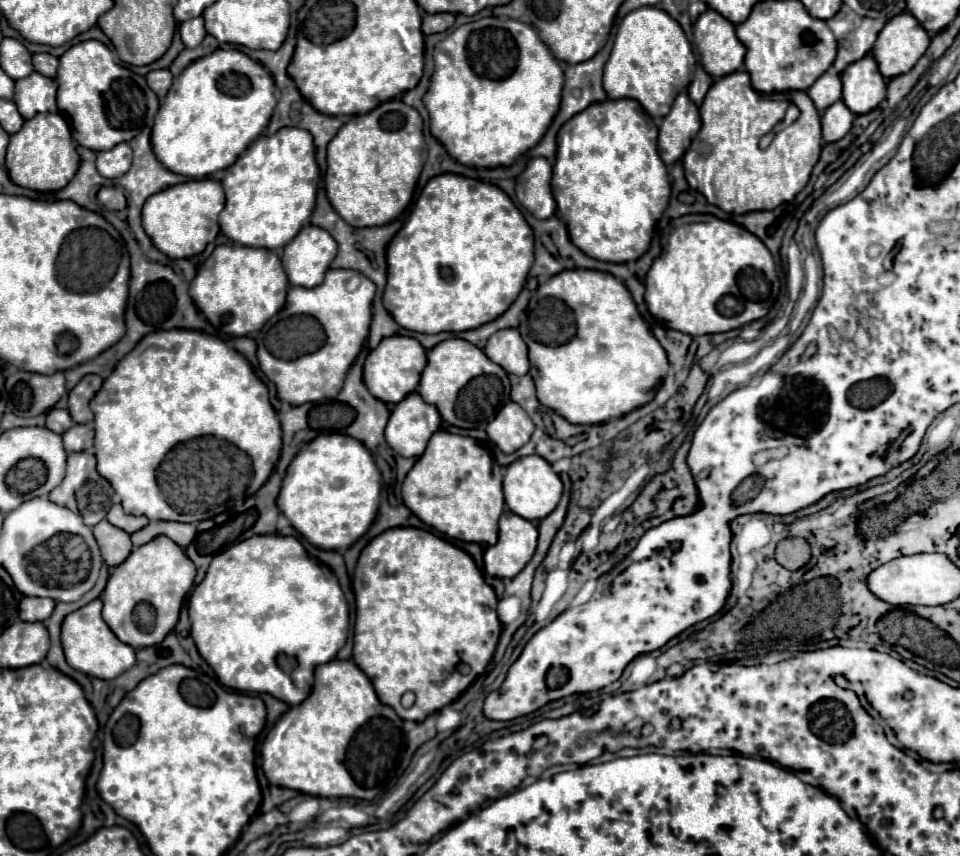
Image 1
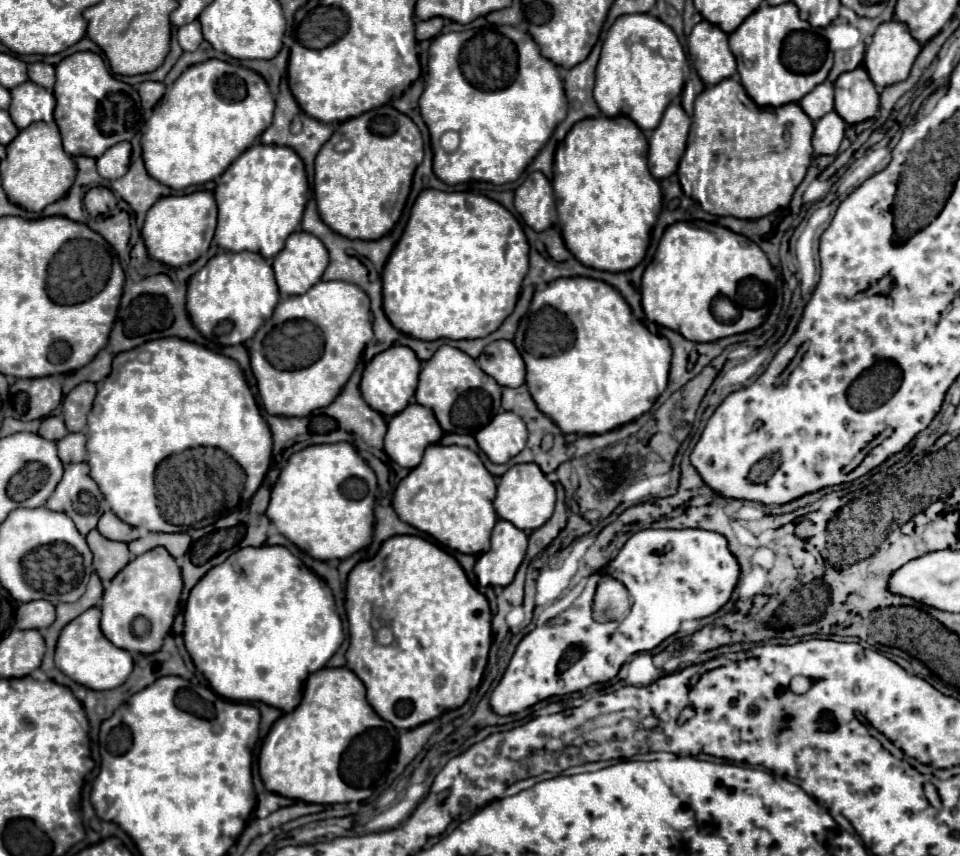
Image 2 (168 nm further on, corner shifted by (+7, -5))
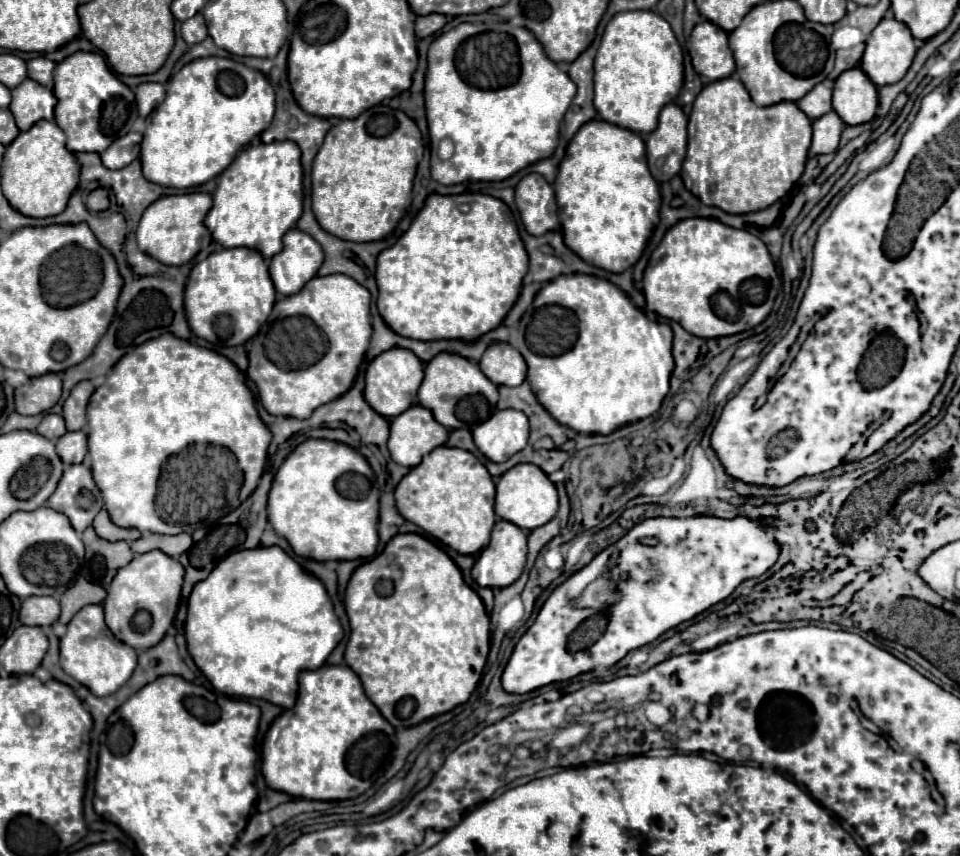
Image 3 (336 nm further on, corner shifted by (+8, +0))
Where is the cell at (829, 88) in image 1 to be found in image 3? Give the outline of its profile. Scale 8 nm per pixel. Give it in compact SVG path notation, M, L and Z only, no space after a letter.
M825 79L823 83L817 83L803 99L799 99L797 105L809 119L819 119L819 115L831 111L831 93L831 81Z

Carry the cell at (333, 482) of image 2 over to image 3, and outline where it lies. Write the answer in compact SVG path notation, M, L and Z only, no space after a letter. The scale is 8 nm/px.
M327 439L303 441L279 467L267 503L269 523L289 541L301 557L359 559L371 557L377 549L379 491L375 473L367 459L345 443Z

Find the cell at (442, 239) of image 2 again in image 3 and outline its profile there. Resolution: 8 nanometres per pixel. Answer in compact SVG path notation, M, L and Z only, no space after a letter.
M431 193L425 199L423 209L411 221L411 227L397 239L395 245L387 247L377 257L377 271L375 271L375 279L377 279L377 287L379 287L377 309L379 309L379 315L385 319L385 323L395 333L399 333L403 337L419 339L419 341L433 341L433 339L463 339L463 341L473 341L479 335L483 335L483 333L499 327L499 323L505 319L507 311L517 301L523 277L527 273L527 265L529 265L529 257L527 257L527 251L525 251L523 241L519 237L517 223L513 219L511 209L503 201L499 201L499 199L491 197L491 195L483 195L483 193L461 193L461 195L439 195L439 193Z

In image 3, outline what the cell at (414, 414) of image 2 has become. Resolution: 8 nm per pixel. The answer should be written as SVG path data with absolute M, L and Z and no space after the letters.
M415 403L391 421L387 447L395 463L415 467L421 463L423 455L443 445L447 435L449 431L435 421L431 411Z

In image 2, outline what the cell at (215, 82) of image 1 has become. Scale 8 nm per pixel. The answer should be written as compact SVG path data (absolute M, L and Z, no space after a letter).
M206 60L186 68L180 78L166 90L164 98L154 108L148 130L142 136L142 158L146 172L160 180L160 184L174 190L184 190L188 186L198 186L220 176L240 152L244 152L272 122L274 98L260 74L254 70L234 66L222 60Z

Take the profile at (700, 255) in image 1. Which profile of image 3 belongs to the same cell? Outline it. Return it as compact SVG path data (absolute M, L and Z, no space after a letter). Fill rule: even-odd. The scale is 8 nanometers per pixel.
M693 217L693 219L683 219L683 221L675 223L665 233L663 243L653 251L651 261L643 275L643 295L645 295L645 303L647 303L649 311L655 311L665 319L677 321L685 331L689 331L695 337L717 339L717 337L735 335L735 333L757 327L769 315L769 311L773 307L777 287L779 287L777 283L779 283L779 275L777 275L775 263L773 263L765 243L759 237L751 235L749 231L741 231L741 229L723 225L717 219ZM717 291L729 293L731 301L737 303L737 307L743 313L741 321L725 321L725 319L717 317L717 313L711 309L711 297Z

